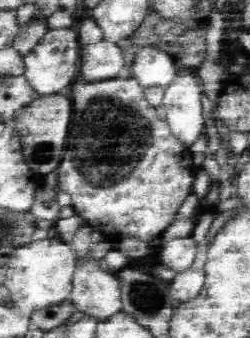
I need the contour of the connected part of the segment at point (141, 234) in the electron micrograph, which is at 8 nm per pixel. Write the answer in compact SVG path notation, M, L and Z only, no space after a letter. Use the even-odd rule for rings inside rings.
M128 75L126 78L114 78L114 80L101 80L74 82L72 84L72 102L73 114L72 122L70 122L70 132L68 132L68 142L66 142L66 152L62 156L62 164L58 165L56 171L58 172L58 184L56 189L63 190L71 196L72 208L74 208L76 214L80 215L89 228L96 231L98 230L108 240L114 242L118 240L124 240L124 238L134 238L134 240L140 240L140 242L152 242L156 238L162 237L162 232L170 226L176 220L176 214L180 210L180 206L184 204L186 196L191 194L190 190L193 188L193 181L195 180L197 166L191 161L188 146L177 142L170 133L170 128L165 120L159 120L155 108L146 100L144 94L144 87L138 85L138 81Z

